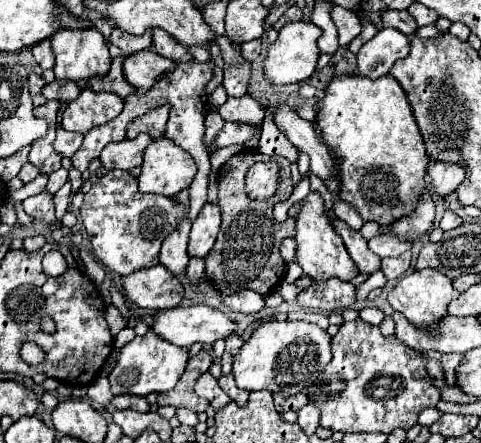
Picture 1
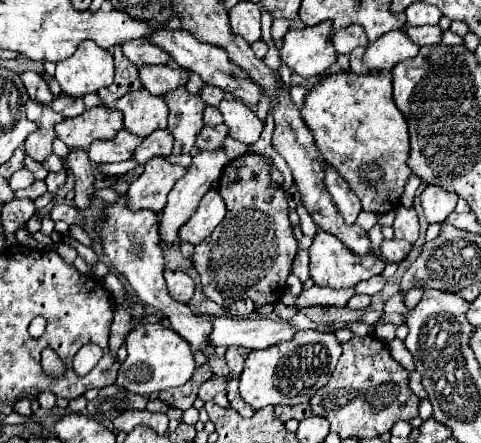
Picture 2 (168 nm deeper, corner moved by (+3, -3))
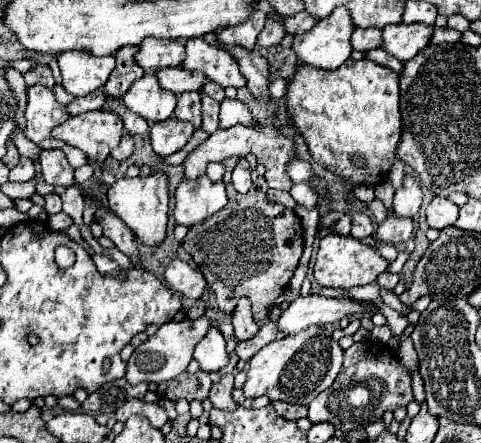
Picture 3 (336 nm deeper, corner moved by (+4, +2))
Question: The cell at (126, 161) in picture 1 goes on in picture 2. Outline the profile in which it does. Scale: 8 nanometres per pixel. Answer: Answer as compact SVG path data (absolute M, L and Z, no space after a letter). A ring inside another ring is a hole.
M158 129L158 131L150 133L150 135L142 141L142 145L134 151L132 157L134 157L140 165L144 165L150 157L158 157L158 155L168 157L168 155L172 153L172 145L174 145L172 133L170 133L168 129Z

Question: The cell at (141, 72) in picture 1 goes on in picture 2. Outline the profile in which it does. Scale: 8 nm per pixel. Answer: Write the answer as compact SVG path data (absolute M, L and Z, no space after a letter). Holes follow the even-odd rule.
M144 65L140 67L140 79L144 89L148 89L152 95L164 95L172 89L184 87L188 83L190 73L182 67L174 65Z

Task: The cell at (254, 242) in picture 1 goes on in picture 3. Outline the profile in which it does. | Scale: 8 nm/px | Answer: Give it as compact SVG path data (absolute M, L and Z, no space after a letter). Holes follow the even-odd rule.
M247 154L245 160L251 164L253 184L247 194L239 194L231 184L231 172L239 158L227 158L223 162L227 186L227 206L215 216L189 228L183 240L183 248L199 264L209 288L215 294L217 308L231 314L241 296L247 296L253 306L253 318L267 318L267 308L287 290L289 280L303 254L303 226L293 210L283 204L267 200L267 182L255 174L257 158Z

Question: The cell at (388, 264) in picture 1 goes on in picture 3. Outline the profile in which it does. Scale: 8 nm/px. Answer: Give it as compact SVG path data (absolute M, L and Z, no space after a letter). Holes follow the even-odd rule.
M391 214L383 224L379 224L375 238L379 242L399 246L409 240L411 232L413 232L413 220L397 220L397 216Z

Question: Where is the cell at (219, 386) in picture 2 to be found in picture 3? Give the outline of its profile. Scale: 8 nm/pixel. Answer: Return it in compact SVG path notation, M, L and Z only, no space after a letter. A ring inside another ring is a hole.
M225 374L219 382L215 382L209 390L209 400L213 402L215 408L221 408L221 410L235 410L237 404L235 400L231 398L231 390L233 390L233 376L231 374Z

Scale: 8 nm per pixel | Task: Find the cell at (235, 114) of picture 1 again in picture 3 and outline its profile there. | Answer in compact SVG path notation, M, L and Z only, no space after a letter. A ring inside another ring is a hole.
M225 98L221 102L221 120L219 120L219 128L231 128L231 126L237 126L237 124L245 124L245 126L251 126L251 124L257 124L251 116L251 110L239 102L239 100L229 100Z

